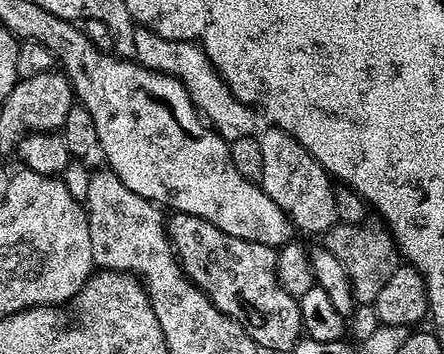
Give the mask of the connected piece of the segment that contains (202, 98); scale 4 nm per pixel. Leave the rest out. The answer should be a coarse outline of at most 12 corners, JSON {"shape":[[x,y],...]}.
{"shape":[[136,29],[133,60],[176,78],[226,142],[255,136],[201,45]]}

